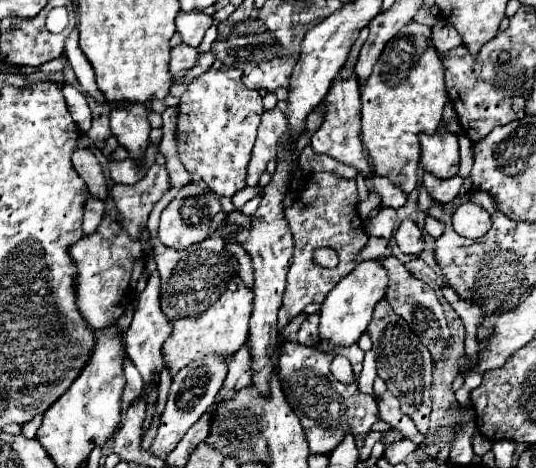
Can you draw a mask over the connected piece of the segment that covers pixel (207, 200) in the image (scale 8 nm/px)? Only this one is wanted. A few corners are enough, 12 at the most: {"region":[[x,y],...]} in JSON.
{"region":[[186,185],[160,217],[166,247],[204,241],[220,197]]}

